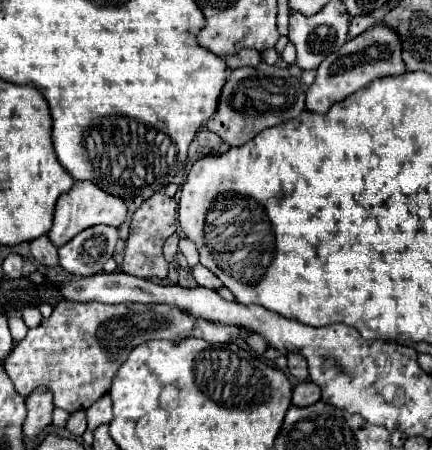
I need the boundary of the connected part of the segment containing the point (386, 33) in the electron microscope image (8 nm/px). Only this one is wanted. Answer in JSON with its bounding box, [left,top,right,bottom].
[305,24,405,114]

